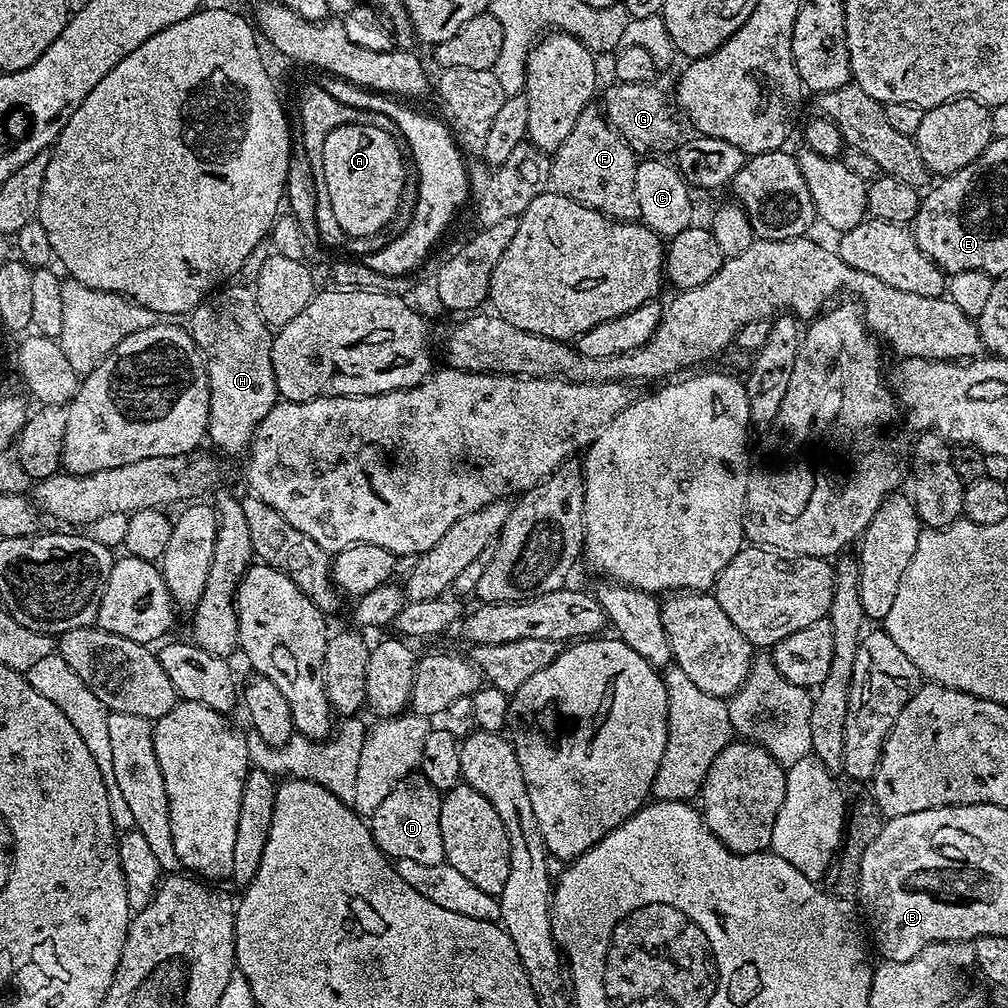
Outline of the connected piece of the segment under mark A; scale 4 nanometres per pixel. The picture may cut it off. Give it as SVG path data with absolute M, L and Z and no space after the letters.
M338 126L338 130L330 130L330 134L326 134L322 166L330 206L342 225L345 237L383 233L403 192L404 163L394 138L375 126Z

